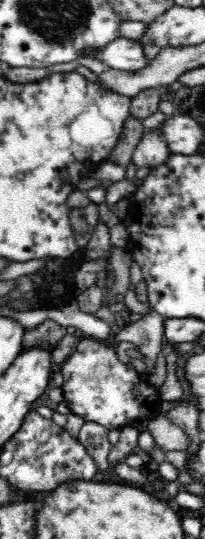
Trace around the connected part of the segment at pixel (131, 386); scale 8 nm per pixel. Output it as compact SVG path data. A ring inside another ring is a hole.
M84 337L78 345L76 351L70 355L60 367L63 375L63 399L66 401L69 411L80 415L84 422L94 422L102 425L106 430L122 430L131 426L135 422L153 420L159 411L159 396L157 387L143 380L141 374L136 371L132 363L122 363L118 359L116 349L100 343L94 338Z

